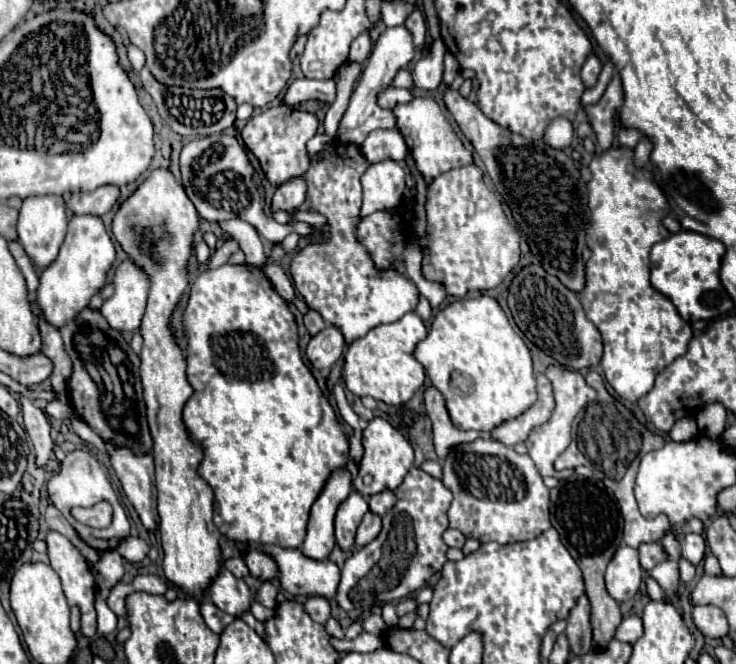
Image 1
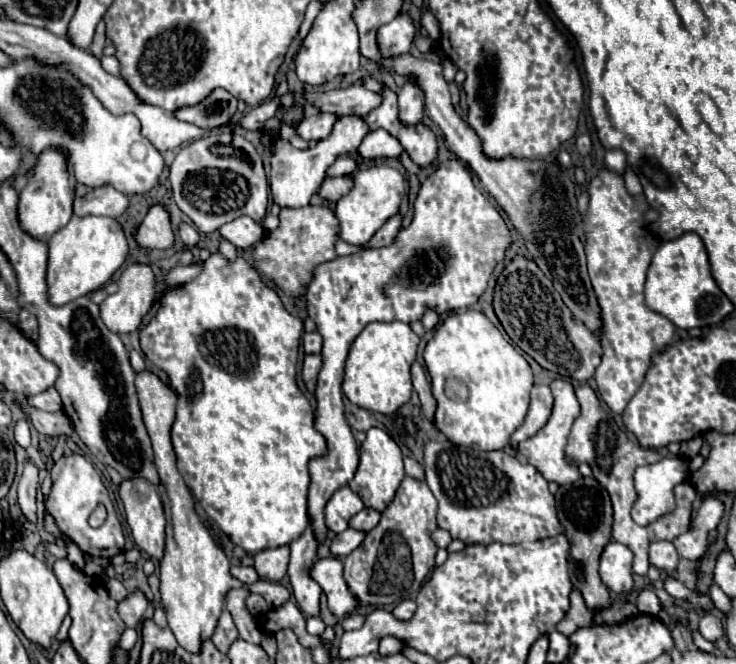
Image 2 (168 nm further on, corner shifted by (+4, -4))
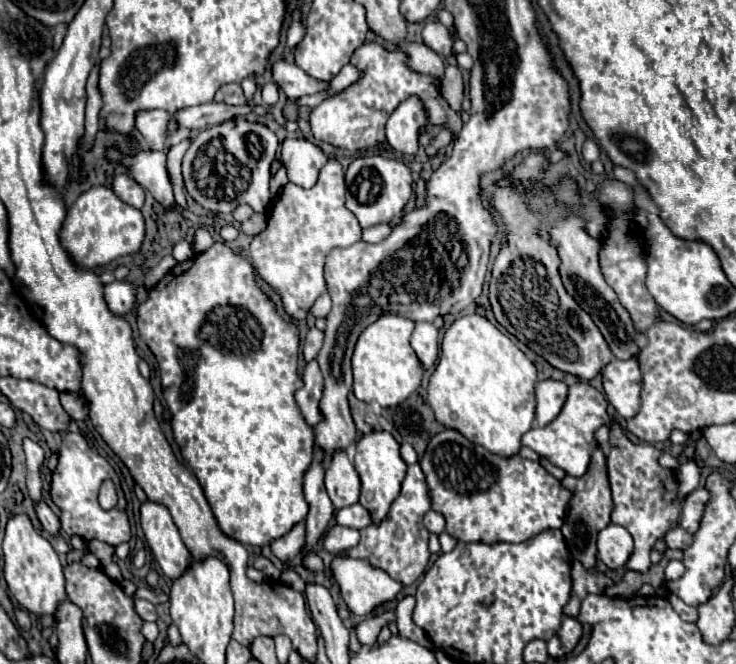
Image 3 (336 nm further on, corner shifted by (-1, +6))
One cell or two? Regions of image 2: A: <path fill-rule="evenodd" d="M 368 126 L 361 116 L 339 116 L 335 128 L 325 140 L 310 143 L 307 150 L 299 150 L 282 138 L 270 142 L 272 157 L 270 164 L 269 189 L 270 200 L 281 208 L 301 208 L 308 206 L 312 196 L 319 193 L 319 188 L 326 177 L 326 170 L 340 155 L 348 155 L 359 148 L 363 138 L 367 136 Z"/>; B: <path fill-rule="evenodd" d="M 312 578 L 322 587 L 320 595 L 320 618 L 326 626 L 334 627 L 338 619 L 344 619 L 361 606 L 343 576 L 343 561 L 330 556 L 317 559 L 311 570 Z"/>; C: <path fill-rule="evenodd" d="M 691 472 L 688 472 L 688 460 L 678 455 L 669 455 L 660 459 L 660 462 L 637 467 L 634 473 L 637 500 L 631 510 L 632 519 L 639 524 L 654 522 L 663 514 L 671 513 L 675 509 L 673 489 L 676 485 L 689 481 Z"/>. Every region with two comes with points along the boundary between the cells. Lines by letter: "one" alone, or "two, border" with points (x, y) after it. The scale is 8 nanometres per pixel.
A: one
B: two, border (323, 591), (327, 598), (327, 607), (337, 619)
C: one

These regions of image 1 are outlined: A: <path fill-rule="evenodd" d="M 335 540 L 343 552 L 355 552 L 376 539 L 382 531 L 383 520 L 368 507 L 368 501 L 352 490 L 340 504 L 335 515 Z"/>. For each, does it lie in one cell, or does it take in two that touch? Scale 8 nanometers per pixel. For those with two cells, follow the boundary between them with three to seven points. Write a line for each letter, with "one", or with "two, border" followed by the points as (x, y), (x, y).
A: two, border (368, 508), (356, 527), (354, 540), (356, 547)

